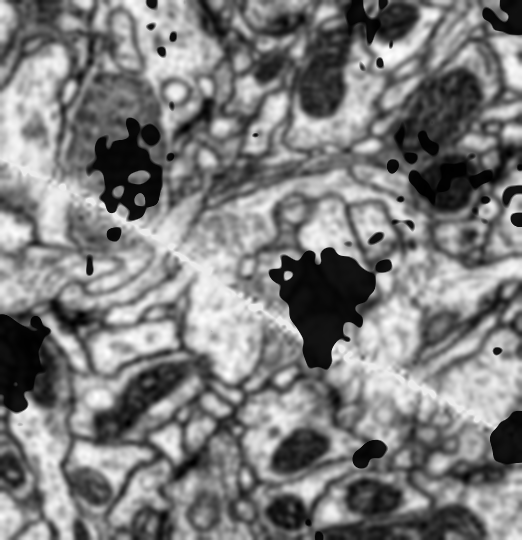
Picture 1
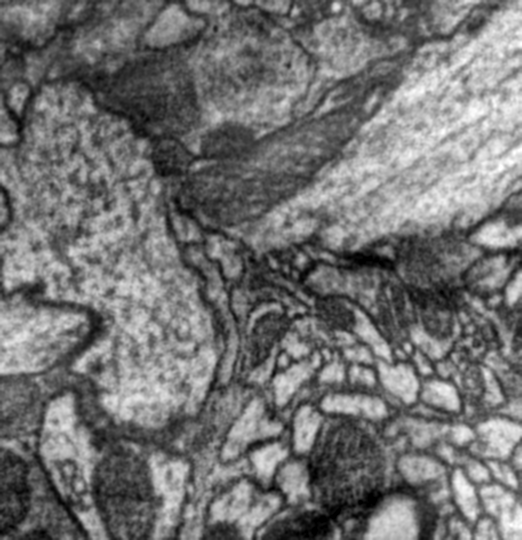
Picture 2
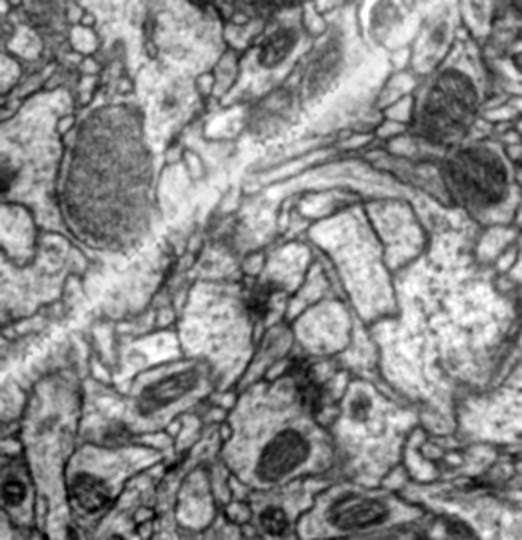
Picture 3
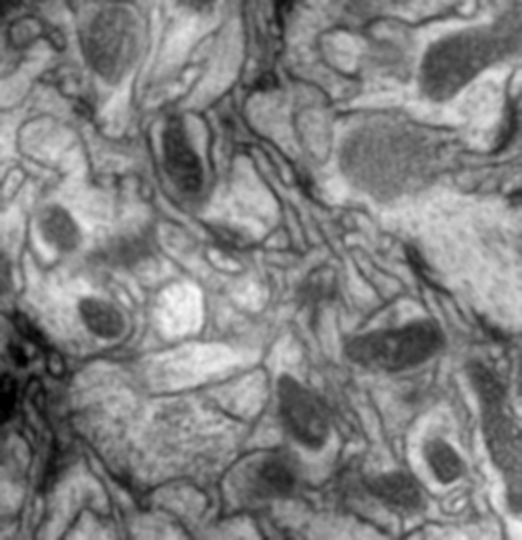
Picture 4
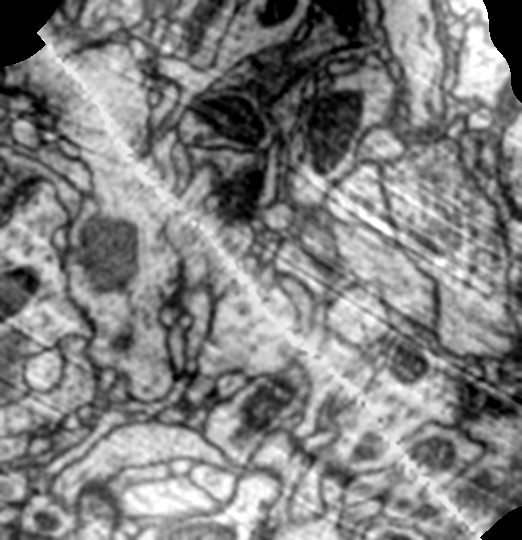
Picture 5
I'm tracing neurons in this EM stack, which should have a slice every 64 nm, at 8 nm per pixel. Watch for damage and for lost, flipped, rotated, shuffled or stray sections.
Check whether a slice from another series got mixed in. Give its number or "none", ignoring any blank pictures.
2

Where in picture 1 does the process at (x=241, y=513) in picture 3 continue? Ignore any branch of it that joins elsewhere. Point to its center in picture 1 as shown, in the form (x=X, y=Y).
(x=244, y=509)

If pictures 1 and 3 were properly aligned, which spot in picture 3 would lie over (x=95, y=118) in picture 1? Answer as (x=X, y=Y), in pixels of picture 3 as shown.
(x=90, y=138)

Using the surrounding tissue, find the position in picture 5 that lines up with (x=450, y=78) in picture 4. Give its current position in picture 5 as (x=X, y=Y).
(x=4, y=289)

